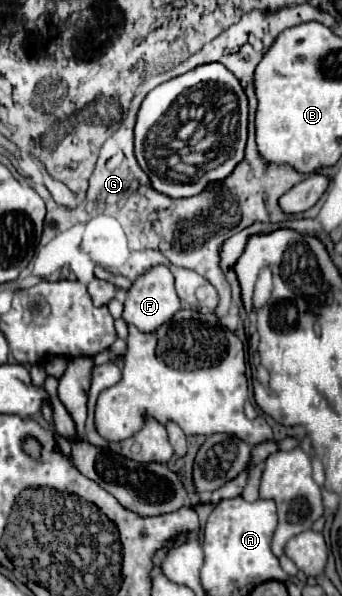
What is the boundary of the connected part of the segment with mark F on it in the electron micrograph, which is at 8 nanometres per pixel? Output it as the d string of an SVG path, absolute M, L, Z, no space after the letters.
M159 265L153 267L151 271L147 271L145 275L141 275L131 289L127 291L127 299L125 299L125 311L123 311L123 319L131 325L135 325L139 331L143 333L151 333L157 327L161 327L163 323L167 323L177 311L181 309L179 297L175 293L175 285L173 285L173 275L167 267Z

